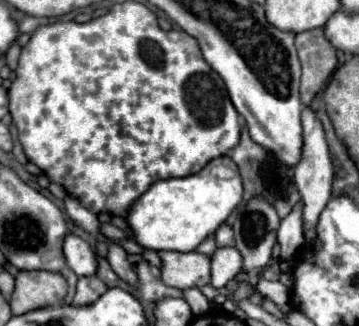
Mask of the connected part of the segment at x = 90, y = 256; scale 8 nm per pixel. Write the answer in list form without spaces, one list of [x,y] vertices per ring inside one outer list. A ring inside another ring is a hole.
[[[68,234],[64,240],[64,256],[68,266],[78,276],[94,276],[98,270],[98,260],[94,250],[74,234]]]

